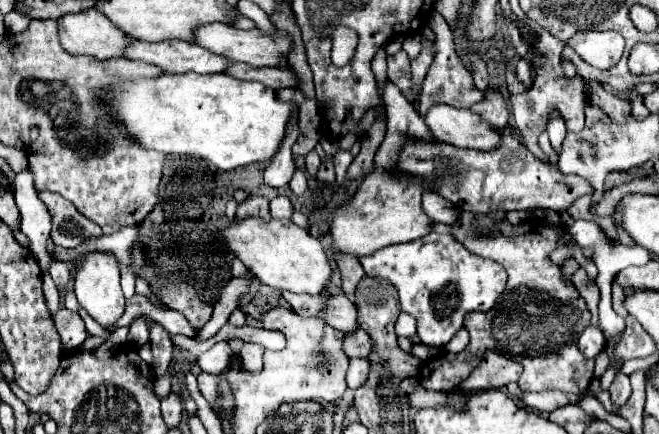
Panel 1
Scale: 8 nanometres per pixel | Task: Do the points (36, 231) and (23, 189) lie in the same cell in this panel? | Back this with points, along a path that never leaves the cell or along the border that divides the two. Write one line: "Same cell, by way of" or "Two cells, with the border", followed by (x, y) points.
Same cell, by way of (31, 210)

